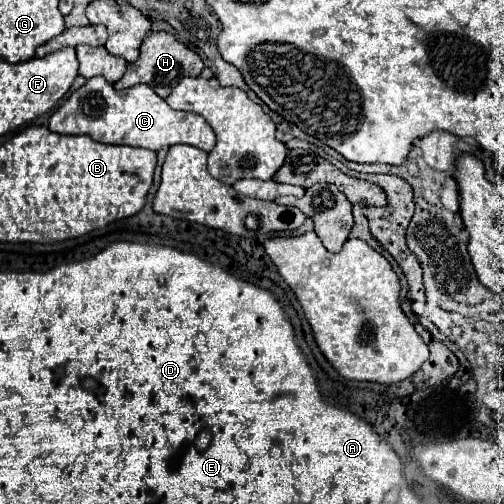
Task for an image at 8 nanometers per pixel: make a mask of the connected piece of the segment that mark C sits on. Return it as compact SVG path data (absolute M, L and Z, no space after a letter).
M104 77L88 79L78 91L74 91L62 107L58 107L48 123L50 131L62 135L90 135L94 141L110 145L134 145L158 151L176 143L194 145L202 151L212 151L216 135L208 121L198 113L174 111L152 87L134 85L124 91L116 91Z

